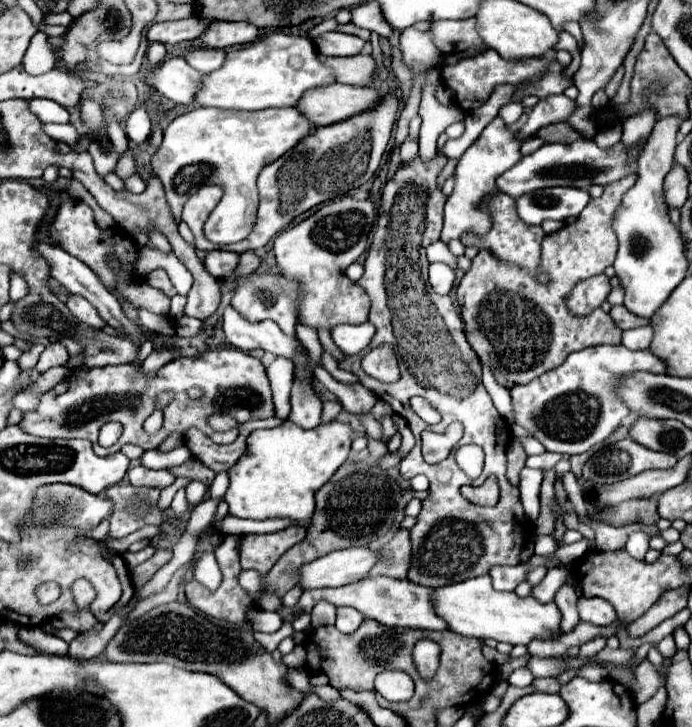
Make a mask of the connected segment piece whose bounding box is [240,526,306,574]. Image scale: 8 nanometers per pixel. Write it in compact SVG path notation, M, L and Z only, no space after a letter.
M290 526L286 530L272 534L248 534L244 536L242 542L240 564L242 568L252 568L260 574L266 574L278 562L278 558L288 548L302 542L304 536L306 536L304 526Z

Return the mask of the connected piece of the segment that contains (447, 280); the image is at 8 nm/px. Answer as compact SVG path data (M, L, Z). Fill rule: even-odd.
M442 262L430 264L430 284L436 292L448 294L454 284L454 270Z

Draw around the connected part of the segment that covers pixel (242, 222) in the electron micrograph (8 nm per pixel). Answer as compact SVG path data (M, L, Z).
M196 108L178 116L164 130L164 140L152 156L152 170L164 184L174 222L180 224L182 206L200 186L218 184L224 190L224 198L206 220L206 238L216 244L232 244L246 238L254 228L254 214L258 210L256 178L260 170L314 130L316 124L298 108L266 108L258 112Z

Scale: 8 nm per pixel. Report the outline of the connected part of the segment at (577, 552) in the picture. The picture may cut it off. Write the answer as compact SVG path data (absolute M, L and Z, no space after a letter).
M584 538L584 540L576 542L576 544L564 544L564 546L560 546L558 552L556 552L556 556L558 556L558 560L562 564L564 562L574 562L574 560L582 558L582 554L586 552L586 548L588 548L588 540Z

